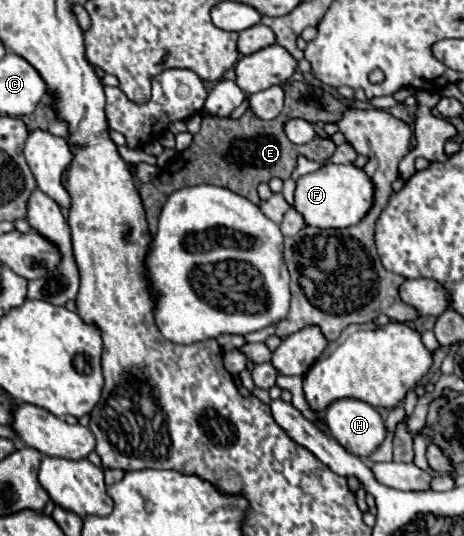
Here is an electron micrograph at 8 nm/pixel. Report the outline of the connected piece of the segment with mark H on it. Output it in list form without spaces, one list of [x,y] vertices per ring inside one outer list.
[[[358,399],[334,401],[324,411],[330,435],[352,455],[366,459],[384,441],[386,427],[380,413]]]

